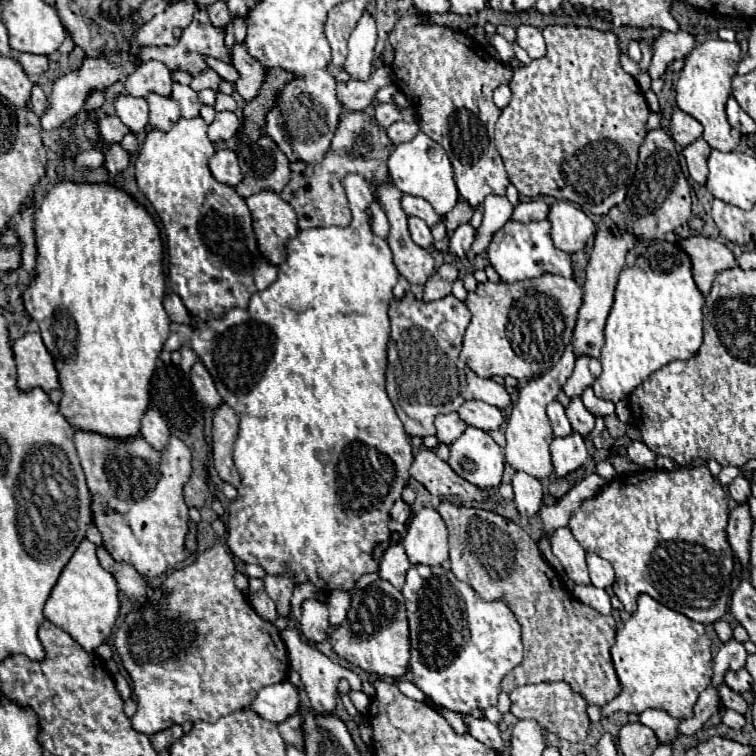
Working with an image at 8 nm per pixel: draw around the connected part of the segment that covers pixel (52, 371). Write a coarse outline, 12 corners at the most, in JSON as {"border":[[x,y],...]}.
{"border":[[39,333],[13,343],[23,391],[59,387],[59,373]]}

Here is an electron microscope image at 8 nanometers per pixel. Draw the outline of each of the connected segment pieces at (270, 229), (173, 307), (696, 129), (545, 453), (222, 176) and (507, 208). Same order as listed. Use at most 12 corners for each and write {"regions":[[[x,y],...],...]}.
{"regions":[[[275,191],[245,203],[259,251],[271,265],[299,231],[293,207]],[[166,295],[164,308],[172,322],[189,325],[191,317],[180,297]],[[683,111],[671,119],[671,137],[683,147],[697,141],[703,125]],[[573,345],[513,403],[505,463],[537,479],[553,473],[545,407],[575,365]],[[219,149],[209,169],[229,187],[241,181],[237,155]],[[489,195],[483,201],[483,223],[467,253],[483,253],[489,239],[513,215],[507,197]]]}

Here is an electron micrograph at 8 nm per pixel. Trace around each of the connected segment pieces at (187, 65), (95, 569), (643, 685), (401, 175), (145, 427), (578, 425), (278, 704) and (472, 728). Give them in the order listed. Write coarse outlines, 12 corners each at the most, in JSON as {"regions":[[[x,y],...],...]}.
{"regions":[[[205,11],[175,47],[147,47],[139,59],[157,59],[195,77],[207,69],[201,55],[231,63],[223,31]],[[81,541],[45,603],[45,619],[85,651],[111,635],[115,577]],[[639,595],[601,713],[689,719],[711,685],[701,623]],[[419,131],[389,155],[401,193],[441,217],[459,201],[445,149]],[[159,411],[141,417],[141,435],[155,449],[165,449],[169,429]],[[581,397],[565,407],[567,419],[583,437],[593,431],[595,417]],[[289,681],[263,687],[247,709],[271,723],[299,711]],[[467,715],[469,733],[503,753],[503,739],[489,719]]]}

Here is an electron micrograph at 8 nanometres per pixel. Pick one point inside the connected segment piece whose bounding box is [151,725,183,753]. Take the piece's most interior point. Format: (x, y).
(162, 740)

